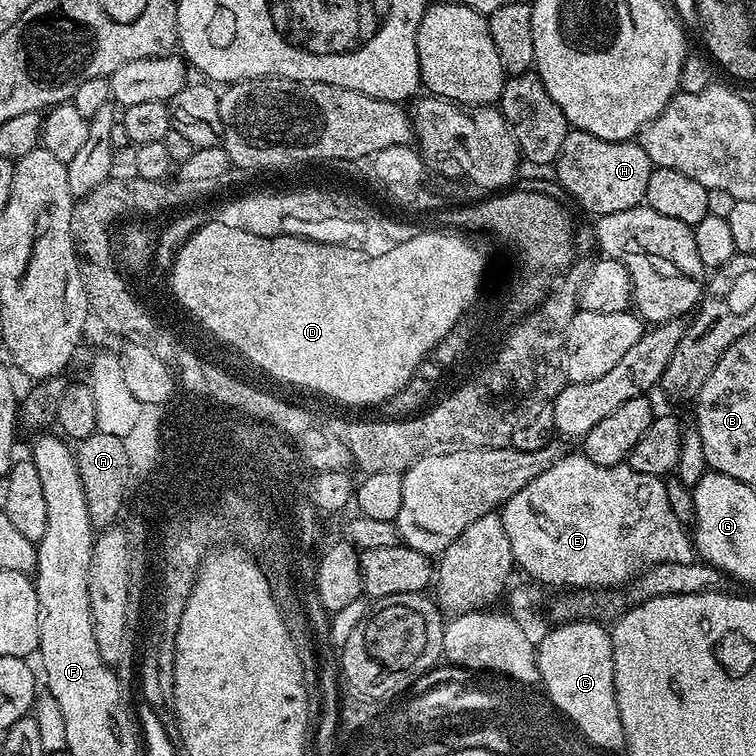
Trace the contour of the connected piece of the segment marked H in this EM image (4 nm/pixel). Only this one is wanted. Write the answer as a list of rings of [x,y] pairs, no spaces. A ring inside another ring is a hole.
[[[575,130],[569,131],[562,143],[560,156],[554,163],[561,186],[592,218],[641,207],[653,167],[650,154],[646,154],[643,143],[635,139],[607,140]]]

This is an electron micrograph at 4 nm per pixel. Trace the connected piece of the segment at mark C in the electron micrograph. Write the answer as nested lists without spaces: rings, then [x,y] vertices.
[[[581,618],[557,623],[536,644],[536,665],[541,671],[542,682],[546,691],[552,691],[552,697],[559,702],[569,714],[569,719],[582,725],[580,736],[589,745],[600,748],[625,747],[624,727],[622,718],[618,714],[618,702],[614,690],[614,646],[612,645],[611,631],[592,618]]]

